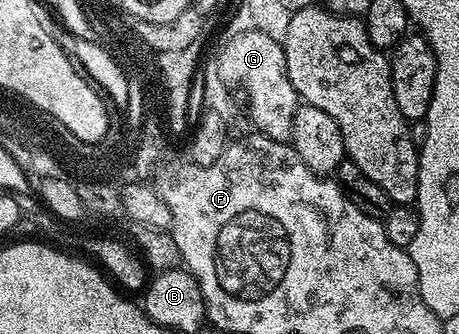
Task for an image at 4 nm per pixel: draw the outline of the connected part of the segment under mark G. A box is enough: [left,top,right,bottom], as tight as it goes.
[219,31,298,143]

